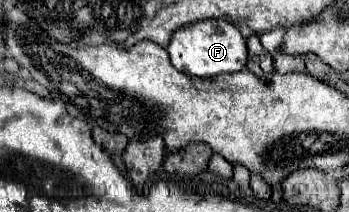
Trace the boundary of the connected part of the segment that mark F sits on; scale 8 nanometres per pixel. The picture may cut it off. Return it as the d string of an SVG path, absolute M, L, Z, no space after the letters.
M226 19L194 21L180 27L170 39L168 53L170 53L172 65L178 71L194 77L216 77L220 73L238 73L246 67L246 59L248 59L246 39Z

